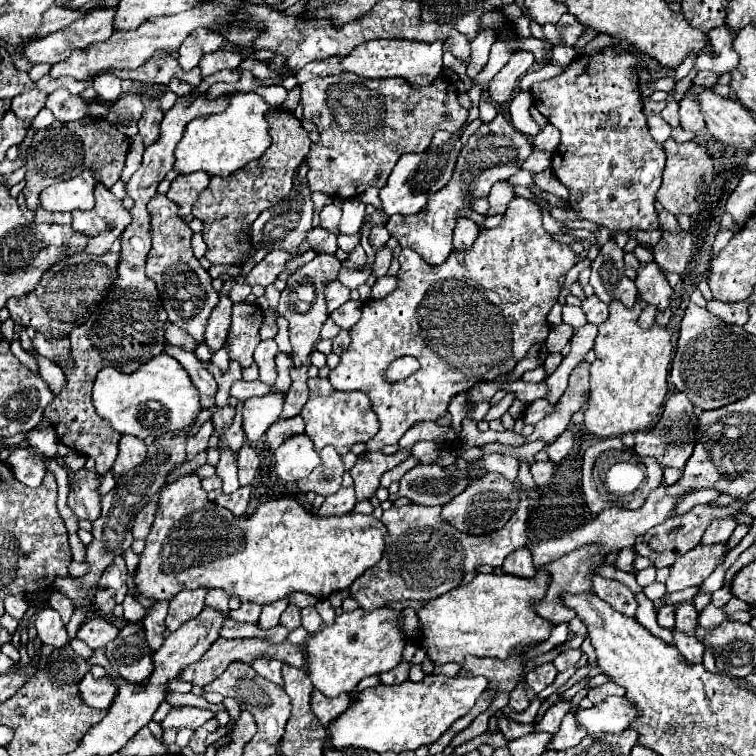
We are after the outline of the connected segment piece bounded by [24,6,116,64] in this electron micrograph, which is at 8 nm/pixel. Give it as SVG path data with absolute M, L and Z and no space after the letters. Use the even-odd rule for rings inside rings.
M114 6L90 10L78 20L74 20L70 26L56 30L48 34L46 38L32 40L30 44L24 46L24 56L38 64L38 62L48 62L56 64L62 62L70 56L72 50L90 46L94 42L106 40L114 34Z

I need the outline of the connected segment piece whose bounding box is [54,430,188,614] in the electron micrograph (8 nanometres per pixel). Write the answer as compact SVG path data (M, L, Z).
M188 430L180 436L176 436L176 438L172 434L164 434L164 436L156 438L156 442L152 446L148 446L148 458L140 466L136 466L130 474L122 476L116 482L116 486L102 498L102 514L100 514L98 520L92 522L94 540L86 546L86 554L84 554L84 562L90 566L90 570L82 578L66 576L66 578L56 578L54 580L54 588L58 592L62 592L66 598L70 598L74 608L84 606L86 614L90 614L90 610L92 610L90 590L98 584L102 572L112 564L112 560L116 556L120 556L132 544L132 520L134 520L136 504L138 504L138 508L144 508L144 504L154 496L154 492L158 492L166 484L168 474L176 466L184 464L184 460L186 460L186 440L188 440Z

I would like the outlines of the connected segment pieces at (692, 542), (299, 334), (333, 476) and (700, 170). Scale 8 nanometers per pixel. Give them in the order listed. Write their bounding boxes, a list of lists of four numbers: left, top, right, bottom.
[[634,500,748,568],[278,254,340,366],[296,446,346,496],[656,138,714,216]]

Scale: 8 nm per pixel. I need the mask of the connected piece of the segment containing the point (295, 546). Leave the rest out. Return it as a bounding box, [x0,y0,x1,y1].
[132,474,386,606]

